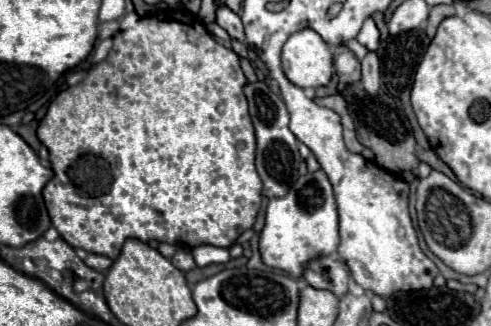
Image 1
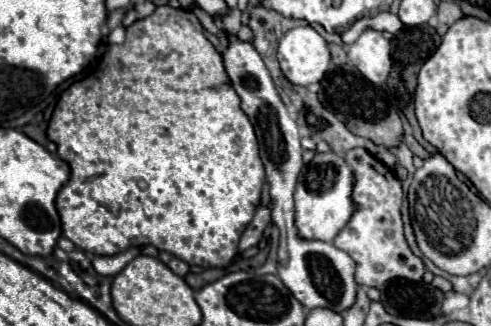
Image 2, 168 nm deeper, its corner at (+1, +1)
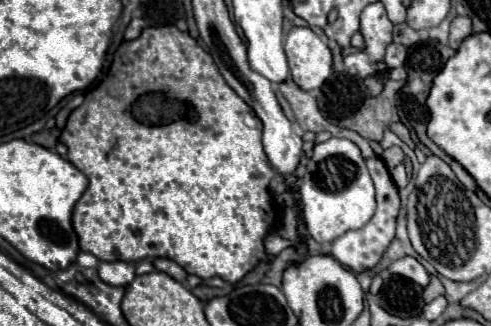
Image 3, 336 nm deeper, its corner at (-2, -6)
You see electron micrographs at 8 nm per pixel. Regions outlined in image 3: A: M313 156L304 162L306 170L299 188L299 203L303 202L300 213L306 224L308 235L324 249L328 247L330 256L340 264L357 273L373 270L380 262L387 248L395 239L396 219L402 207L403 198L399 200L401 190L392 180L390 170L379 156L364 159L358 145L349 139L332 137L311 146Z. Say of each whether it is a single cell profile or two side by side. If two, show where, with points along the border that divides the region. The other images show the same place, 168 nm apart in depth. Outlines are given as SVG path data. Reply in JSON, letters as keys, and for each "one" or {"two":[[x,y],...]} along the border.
{"A":{"two":[[366,159],[365,165],[375,193],[375,211],[365,225],[350,229],[327,246]]}}

